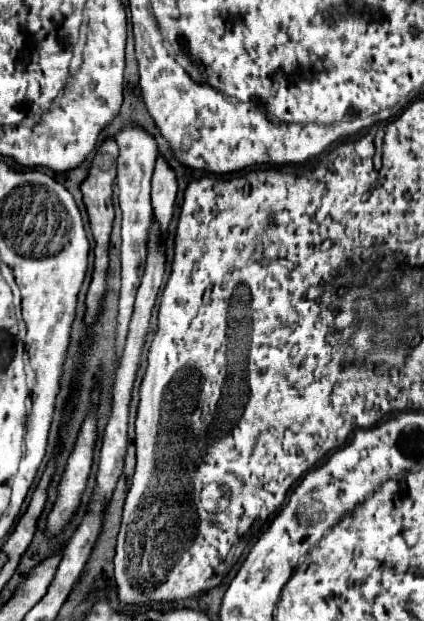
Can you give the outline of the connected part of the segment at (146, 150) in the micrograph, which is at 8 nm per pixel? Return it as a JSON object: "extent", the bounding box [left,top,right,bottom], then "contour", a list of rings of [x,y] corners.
{"extent":[115,126,157,358],"contour":[[[127,126],[117,134],[117,146],[119,146],[119,174],[117,174],[117,186],[119,186],[119,204],[123,210],[123,228],[121,228],[121,292],[119,292],[119,314],[117,314],[117,336],[115,336],[115,350],[117,358],[123,354],[125,338],[129,332],[129,322],[133,314],[133,302],[139,288],[139,282],[143,278],[145,260],[147,260],[147,242],[149,242],[149,228],[151,228],[151,176],[157,162],[157,144],[153,136],[149,136],[139,126]]]}

